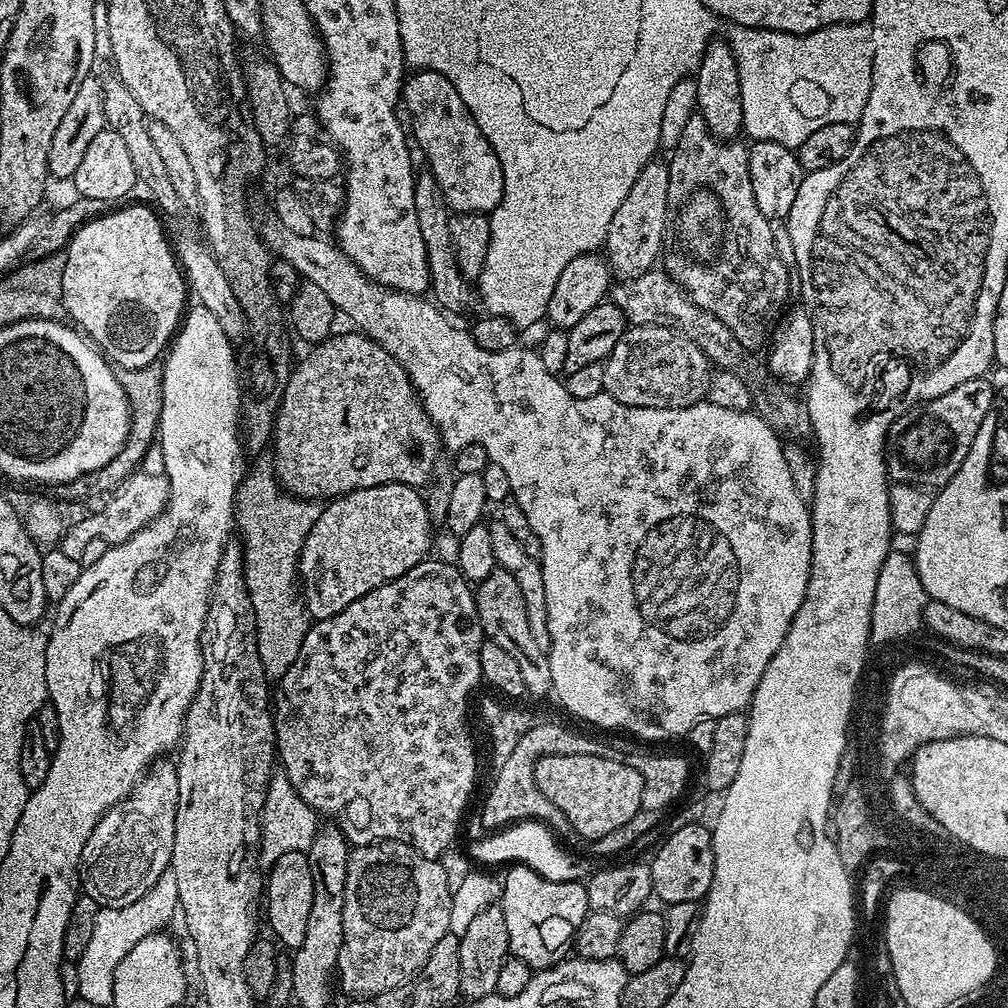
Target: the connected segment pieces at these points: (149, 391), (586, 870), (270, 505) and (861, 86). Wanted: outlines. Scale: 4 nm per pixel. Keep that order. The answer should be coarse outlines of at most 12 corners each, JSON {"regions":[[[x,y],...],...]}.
{"regions":[[[164,360],[122,368],[130,430],[106,466],[55,485],[62,500],[108,496],[153,451]],[[539,821],[471,842],[472,859],[524,864],[548,881],[585,881],[594,866]],[[271,455],[236,491],[244,577],[269,681],[310,627],[298,587],[321,505],[285,492]],[[867,23],[731,29],[743,135],[790,149],[870,98]]]}

